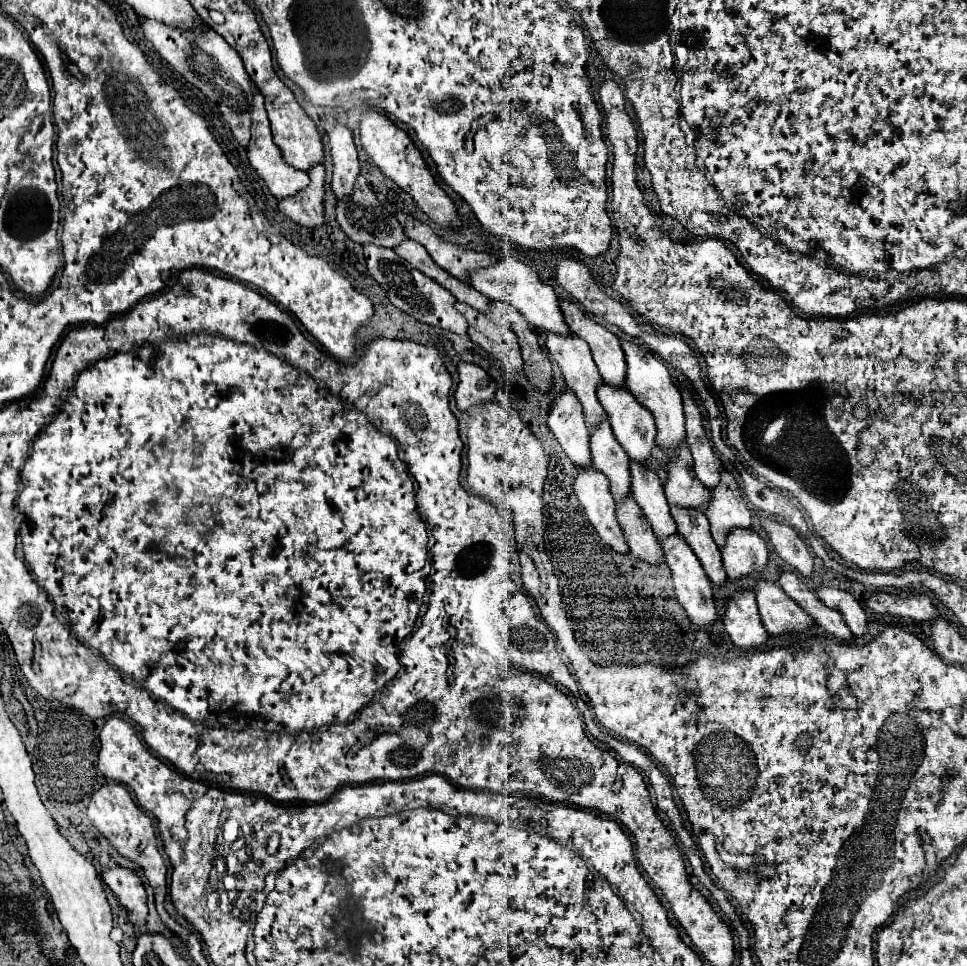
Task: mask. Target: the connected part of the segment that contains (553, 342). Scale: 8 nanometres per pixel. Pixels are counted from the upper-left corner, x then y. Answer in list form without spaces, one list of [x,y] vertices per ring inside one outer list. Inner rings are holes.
[[[546,332],[546,350],[550,354],[552,360],[558,362],[560,370],[562,370],[562,376],[566,380],[566,386],[578,396],[582,408],[584,408],[584,416],[586,416],[586,424],[588,426],[596,426],[600,422],[600,418],[606,418],[606,412],[604,408],[600,406],[598,398],[596,398],[596,386],[602,382],[598,370],[596,370],[596,364],[592,362],[592,354],[588,350],[588,344],[582,340],[582,338],[576,338],[576,336],[560,336],[560,334],[548,334]]]

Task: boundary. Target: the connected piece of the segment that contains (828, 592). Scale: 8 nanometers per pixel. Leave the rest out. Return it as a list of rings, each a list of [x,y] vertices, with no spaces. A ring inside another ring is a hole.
[[[818,586],[816,588],[816,596],[832,610],[838,610],[844,620],[846,626],[850,628],[852,634],[862,636],[866,632],[866,614],[862,610],[862,606],[854,600],[852,594],[838,590],[838,588],[830,588],[830,586]]]

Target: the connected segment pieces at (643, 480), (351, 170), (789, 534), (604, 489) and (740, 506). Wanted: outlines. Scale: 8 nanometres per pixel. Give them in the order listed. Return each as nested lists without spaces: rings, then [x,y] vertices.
[[[630,462],[630,476],[632,476],[632,496],[642,508],[648,522],[652,524],[656,536],[664,538],[676,534],[676,524],[670,516],[664,488],[658,476],[638,462]]]
[[[336,126],[330,134],[330,154],[332,154],[332,190],[338,196],[352,192],[354,178],[360,174],[358,154],[352,140],[352,132],[346,126]]]
[[[768,518],[762,520],[762,528],[768,532],[768,538],[770,538],[774,550],[780,554],[780,558],[784,558],[784,562],[788,562],[792,568],[796,568],[802,576],[810,578],[814,558],[812,558],[810,550],[806,548],[804,540],[800,538],[800,534],[792,526],[780,524],[780,522],[774,522]]]
[[[578,466],[576,470],[572,488],[584,506],[586,518],[606,544],[610,544],[616,552],[628,552],[628,544],[624,542],[624,534],[614,516],[614,498],[608,490],[608,478],[594,466]]]
[[[726,470],[724,474],[720,474],[720,482],[716,490],[712,490],[712,502],[704,506],[704,514],[710,520],[710,530],[718,546],[724,546],[724,538],[728,530],[736,526],[740,528],[752,526],[750,510],[742,498],[740,486],[734,480],[734,476]]]

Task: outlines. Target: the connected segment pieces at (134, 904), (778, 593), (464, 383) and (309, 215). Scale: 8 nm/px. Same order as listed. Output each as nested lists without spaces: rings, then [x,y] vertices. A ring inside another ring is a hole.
[[[116,866],[116,868],[106,868],[102,874],[102,880],[126,906],[130,922],[136,926],[144,926],[144,920],[148,914],[148,908],[146,908],[148,894],[142,878],[130,868]]]
[[[756,582],[754,594],[762,624],[768,634],[778,636],[782,632],[798,632],[814,624],[810,614],[800,608],[792,598],[788,598],[788,594],[784,594],[784,590],[774,582]]]
[[[458,362],[458,376],[460,376],[460,382],[454,396],[460,410],[468,410],[478,402],[488,402],[494,398],[496,384],[480,366]]]
[[[312,166],[308,170],[310,176],[310,186],[308,190],[300,190],[300,194],[294,194],[292,198],[282,198],[280,200],[280,210],[298,222],[300,226],[320,226],[324,220],[324,210],[322,210],[322,200],[324,200],[324,166]]]

